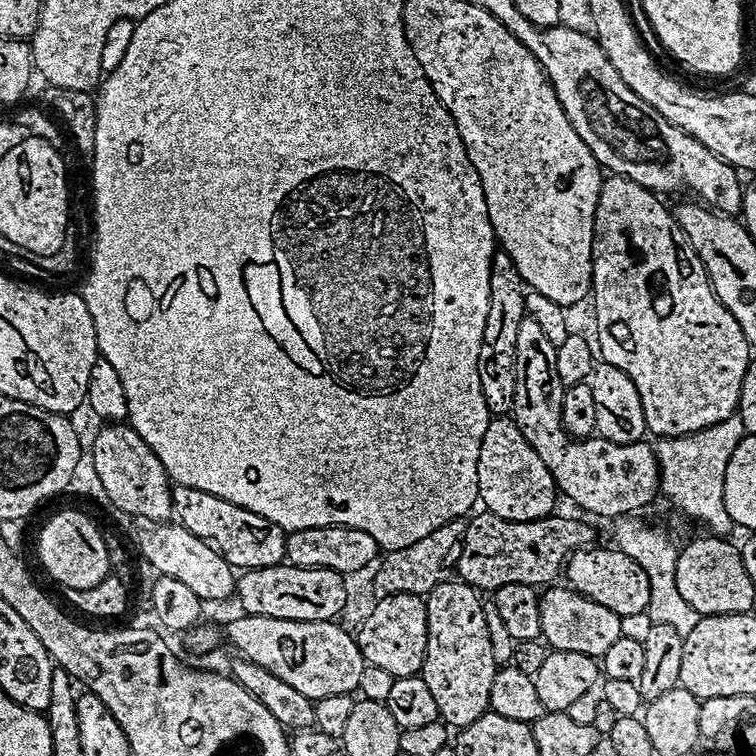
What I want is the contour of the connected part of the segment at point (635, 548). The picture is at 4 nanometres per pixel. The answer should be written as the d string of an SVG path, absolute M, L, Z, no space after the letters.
M633 514L621 516L615 521L617 532L616 540L614 540L615 547L619 548L622 554L634 558L634 562L638 562L638 566L642 566L642 570L650 582L647 619L650 618L649 621L652 624L670 626L672 629L678 630L678 634L683 637L690 634L690 630L694 630L694 626L698 626L702 614L698 610L694 610L694 606L690 606L686 602L686 598L682 598L681 592L678 591L678 578L676 577L678 544L675 544L670 537L663 536L654 525L639 520L640 518L639 515Z

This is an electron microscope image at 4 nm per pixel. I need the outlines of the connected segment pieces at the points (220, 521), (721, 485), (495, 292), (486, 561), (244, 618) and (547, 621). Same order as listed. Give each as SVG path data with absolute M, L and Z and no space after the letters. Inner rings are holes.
M176 484L172 489L172 511L181 526L190 530L194 538L206 542L233 569L269 568L284 560L285 529L234 502L206 494L206 490Z
M734 414L714 426L706 426L697 432L691 432L685 436L669 436L661 439L655 445L656 460L660 463L660 492L668 495L668 500L680 512L688 516L697 516L705 524L709 533L721 538L727 537L728 531L733 531L734 525L730 515L726 512L723 501L723 490L725 489L726 466L729 465L731 454L735 447L742 442L746 435L739 415Z
M503 250L492 254L490 266L490 310L486 310L486 330L482 330L482 350L478 354L478 382L482 382L482 398L486 398L486 406L492 416L509 415L514 406L514 390L516 389L516 343L520 324L526 318L524 311L524 293L526 285L522 274L518 274L518 266L514 266L514 258Z
M487 510L477 511L468 520L464 542L460 546L460 559L456 561L455 571L459 579L477 590L495 590L510 586L510 582L551 585L559 572L561 575L568 557L579 548L589 547L593 543L592 528L587 524L587 519L575 520L572 516L560 515L553 514L530 522L514 522L498 518Z
M240 614L237 620L228 624L228 640L237 648L236 652L250 663L256 663L263 670L276 675L292 686L299 693L313 702L326 698L330 694L355 693L366 661L360 652L360 645L350 631L339 628L339 623L331 620L287 620L286 618L266 618L265 616L249 616Z
M570 586L556 587L549 587L540 597L543 639L549 649L558 652L581 652L593 658L603 657L604 652L610 650L610 646L614 646L614 642L618 642L622 635L622 617L614 610L606 610L606 606L598 606Z

